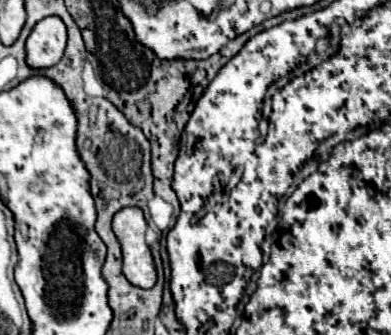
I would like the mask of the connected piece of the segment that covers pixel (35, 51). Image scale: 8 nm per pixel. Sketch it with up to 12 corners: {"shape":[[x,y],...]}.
{"shape":[[59,17],[41,19],[27,37],[27,65],[59,63],[67,29]]}

